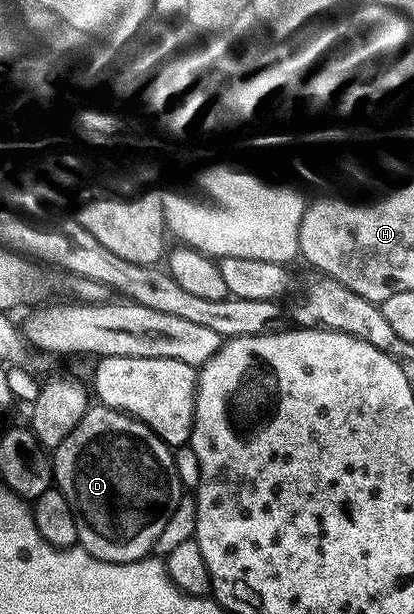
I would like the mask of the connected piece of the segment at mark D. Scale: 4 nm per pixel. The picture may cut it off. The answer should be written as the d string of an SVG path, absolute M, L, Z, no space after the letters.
M98 404L88 405L85 416L81 416L81 420L77 420L77 428L73 428L73 432L69 432L69 436L65 436L65 440L61 440L61 444L54 447L53 482L66 496L73 508L73 516L77 520L77 532L79 533L78 545L90 552L94 558L100 558L106 562L135 562L138 558L148 557L154 551L157 536L161 536L165 524L169 524L169 516L173 516L180 498L185 494L185 487L179 481L179 473L175 467L175 455L172 447L168 446L166 442L162 442L144 422L122 414L120 410Z

